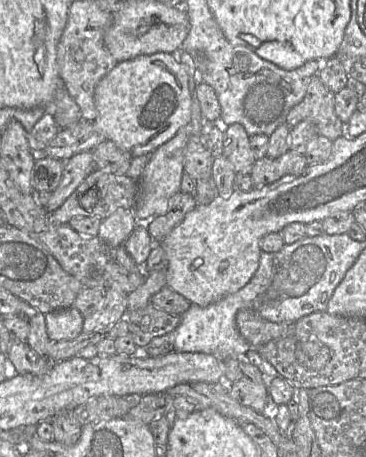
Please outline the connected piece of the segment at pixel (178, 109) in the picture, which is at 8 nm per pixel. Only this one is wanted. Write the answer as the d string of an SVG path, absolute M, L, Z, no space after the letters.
M165 52L140 55L131 60L118 62L96 85L94 102L97 117L93 123L105 140L114 142L120 149L129 152L132 158L151 155L191 120L192 95L187 67L174 56L174 53Z

